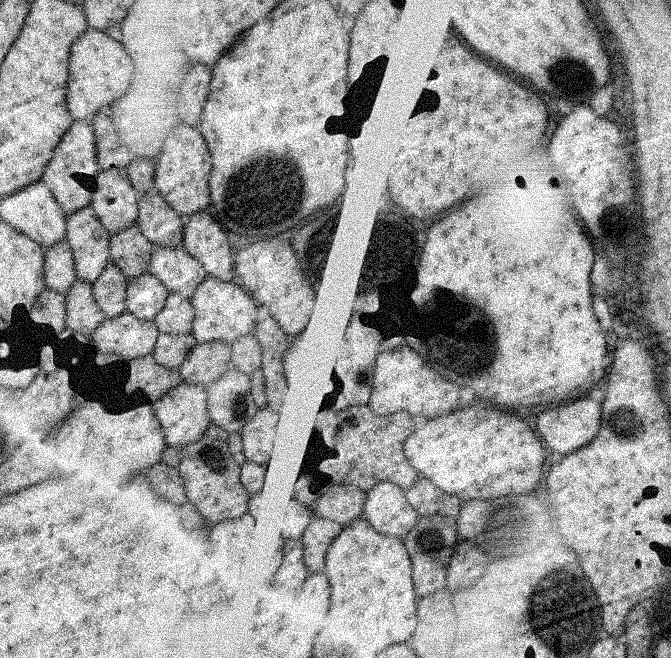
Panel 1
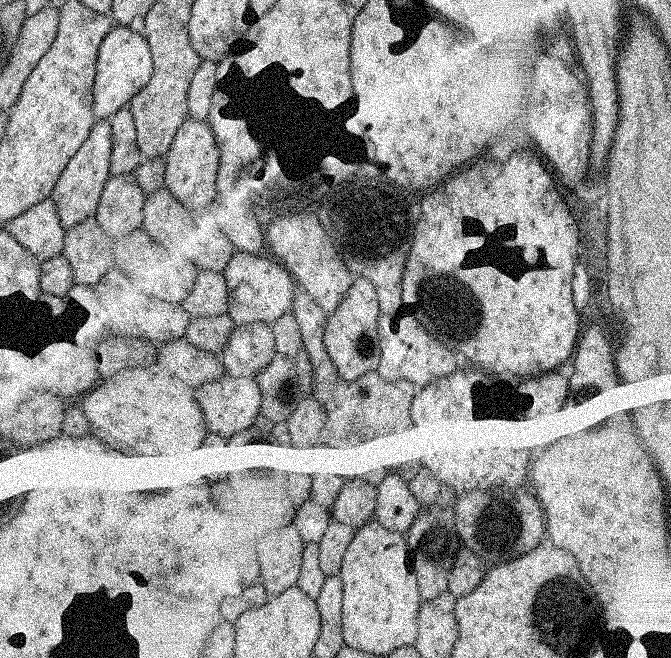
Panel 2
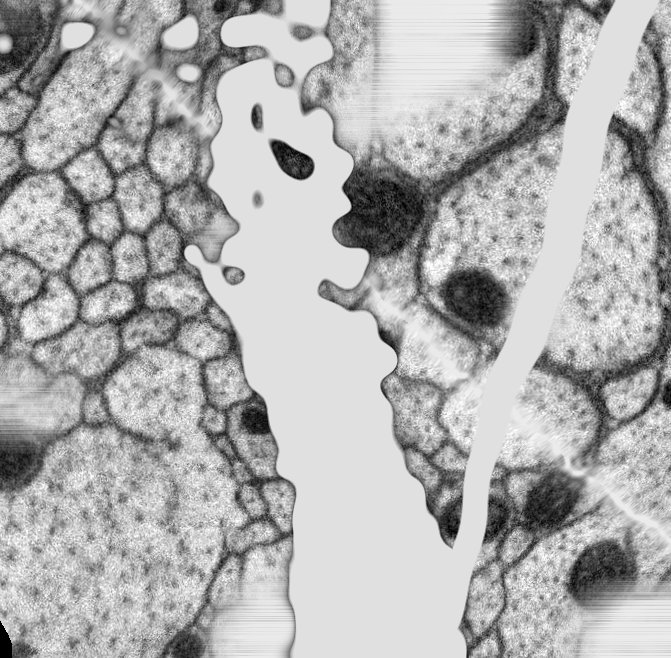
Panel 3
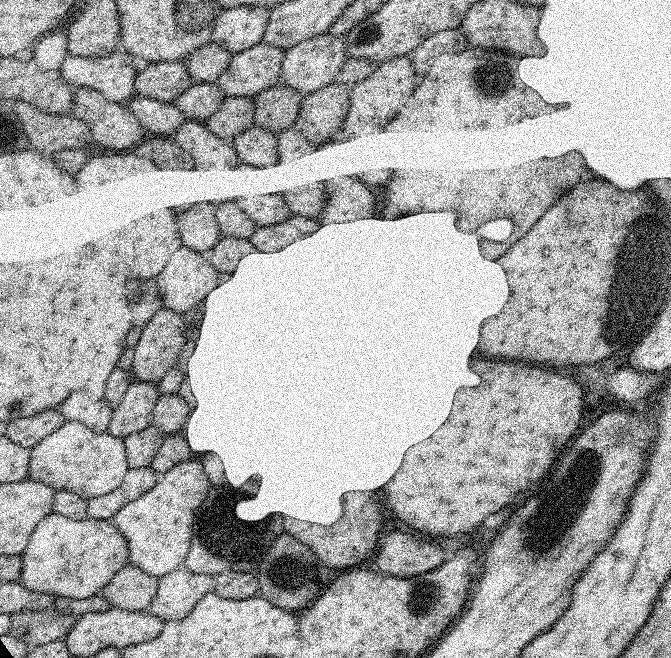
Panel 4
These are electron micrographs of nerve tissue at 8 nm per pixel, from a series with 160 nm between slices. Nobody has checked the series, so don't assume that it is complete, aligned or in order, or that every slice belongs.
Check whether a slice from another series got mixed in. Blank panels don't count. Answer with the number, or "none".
none

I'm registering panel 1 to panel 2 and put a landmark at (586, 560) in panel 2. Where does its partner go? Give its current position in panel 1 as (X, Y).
(585, 556)

